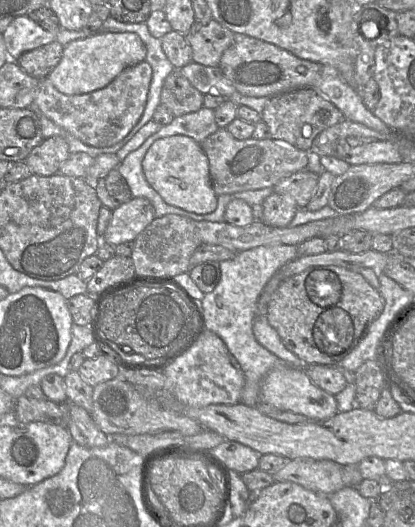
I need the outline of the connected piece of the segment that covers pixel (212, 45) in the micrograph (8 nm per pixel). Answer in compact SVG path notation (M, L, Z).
M214 19L206 24L196 20L185 35L192 48L192 62L218 67L222 54L233 43L234 35Z

